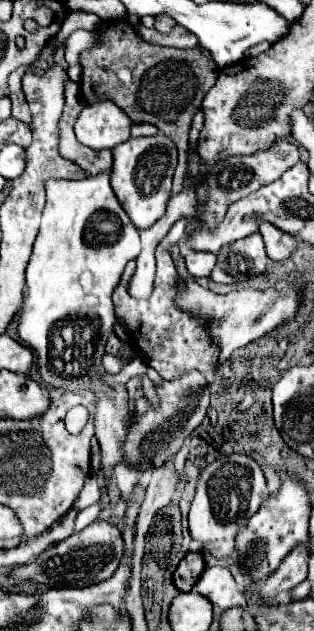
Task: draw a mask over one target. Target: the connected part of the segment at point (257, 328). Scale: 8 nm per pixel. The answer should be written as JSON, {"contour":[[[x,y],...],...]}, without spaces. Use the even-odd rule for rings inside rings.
{"contour":[[[176,261],[178,269],[178,295],[176,295],[176,307],[190,317],[200,317],[206,321],[208,335],[214,341],[214,345],[220,349],[218,355],[218,367],[236,351],[238,347],[248,345],[250,341],[256,341],[264,335],[268,335],[272,329],[280,325],[288,325],[296,319],[298,313],[298,291],[294,289],[294,283],[282,287],[280,291],[268,289],[268,291],[254,291],[254,289],[240,289],[232,291],[230,295],[218,295],[210,289],[200,287],[186,271],[184,261]]]}

